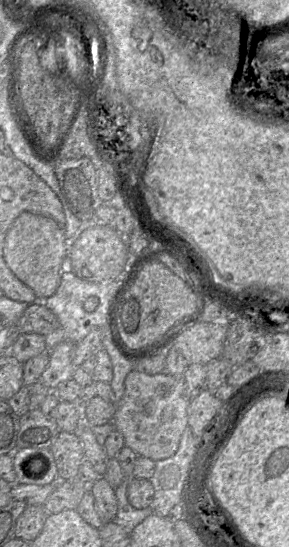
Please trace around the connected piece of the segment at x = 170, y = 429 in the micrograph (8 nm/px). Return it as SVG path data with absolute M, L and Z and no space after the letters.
M133 369L125 378L125 390L116 406L113 423L115 429L124 437L125 445L134 450L138 456L159 461L173 456L179 448L182 434L188 427L187 408L190 400L185 397L185 384L182 375L171 375L162 372L149 375Z

